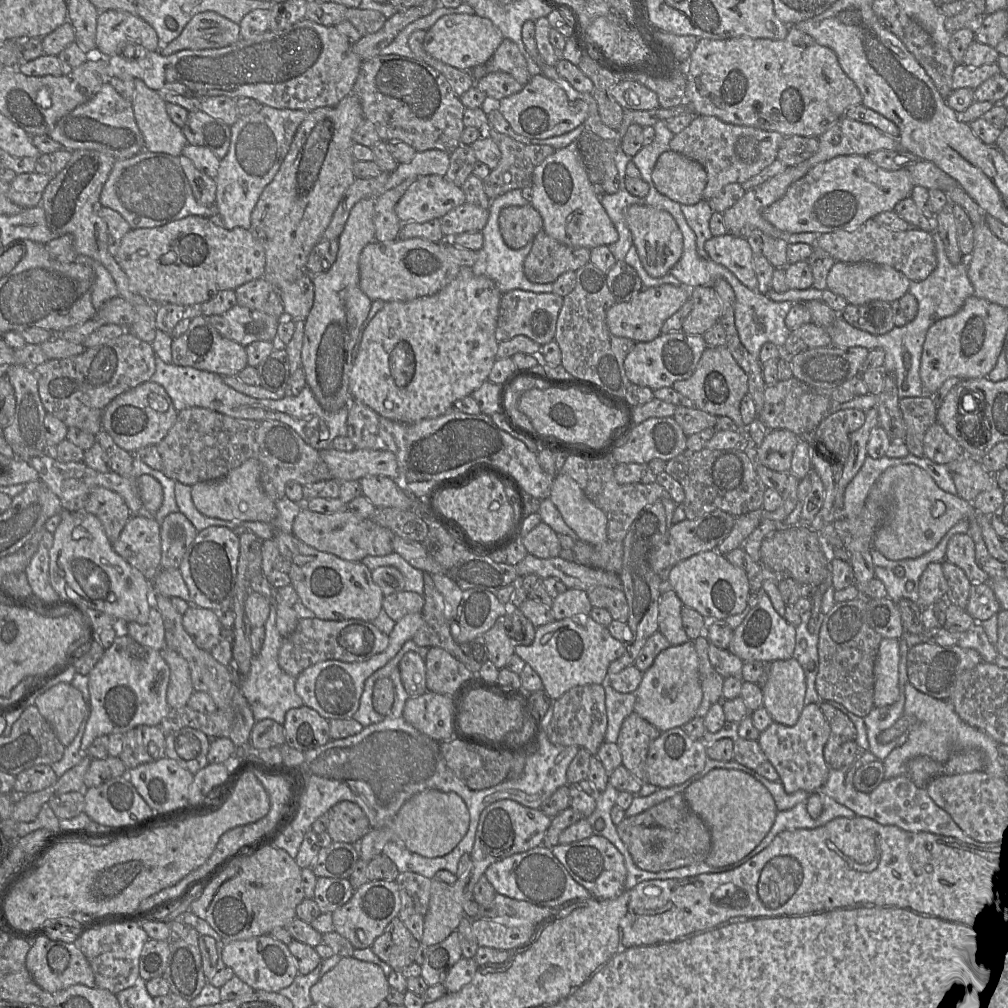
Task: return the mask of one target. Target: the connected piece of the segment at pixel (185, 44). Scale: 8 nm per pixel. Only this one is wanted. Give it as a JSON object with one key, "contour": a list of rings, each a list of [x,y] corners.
{"contour":[[[206,11],[196,14],[184,27],[181,34],[164,46],[161,53],[165,56],[185,49],[203,50],[229,46],[240,39],[240,27],[216,12]]]}

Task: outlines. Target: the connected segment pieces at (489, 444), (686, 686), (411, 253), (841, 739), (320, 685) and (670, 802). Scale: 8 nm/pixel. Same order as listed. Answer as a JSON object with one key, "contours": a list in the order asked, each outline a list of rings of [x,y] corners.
{"contours":[[[[351,401],[347,418],[347,436],[357,449],[390,451],[396,456],[399,479],[401,483],[433,480],[434,483],[457,479],[466,474],[477,464],[489,462],[510,473],[522,486],[524,492],[539,500],[549,498],[554,477],[548,475],[540,467],[537,454],[531,452],[520,440],[500,429],[489,415],[480,413],[469,415],[454,407],[447,413],[422,419],[414,423],[402,423],[384,418],[368,406]]],[[[693,641],[671,645],[660,652],[652,666],[643,673],[642,681],[634,693],[634,712],[660,732],[682,727],[697,716],[703,693],[699,681],[698,656]]],[[[420,238],[372,241],[363,248],[360,255],[359,287],[372,301],[410,301],[436,294],[456,278],[460,269],[441,243]]],[[[820,702],[819,707],[830,725],[830,735],[824,747],[824,759],[829,765],[841,745],[856,740],[857,730],[844,712],[834,708],[828,702]]],[[[411,613],[401,618],[389,634],[389,645],[381,653],[360,662],[326,660],[309,666],[295,680],[296,693],[304,705],[317,711],[326,719],[349,719],[358,710],[366,679],[386,665],[402,648],[405,642],[412,640],[422,625],[422,614]]],[[[682,793],[630,817],[618,825],[617,832],[636,865],[659,872],[704,862],[711,849],[711,833],[705,822],[690,808]]]]}

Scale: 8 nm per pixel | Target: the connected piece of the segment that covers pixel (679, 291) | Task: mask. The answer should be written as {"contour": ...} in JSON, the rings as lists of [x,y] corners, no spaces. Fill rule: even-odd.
{"contour":[[[662,284],[643,288],[628,302],[615,303],[606,313],[606,324],[616,337],[629,338],[635,342],[649,342],[661,334],[663,323],[671,317],[689,298],[684,285]]]}

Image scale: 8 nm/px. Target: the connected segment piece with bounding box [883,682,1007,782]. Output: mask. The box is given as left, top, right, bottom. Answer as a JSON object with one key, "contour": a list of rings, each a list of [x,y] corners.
{"contour":[[[907,682],[903,714],[914,717],[916,724],[908,730],[907,741],[893,749],[883,761],[884,780],[908,775],[908,762],[917,756],[927,756],[937,762],[945,763],[956,754],[979,751],[984,760],[982,771],[1007,782],[1007,775],[999,762],[999,743],[983,731],[962,721],[949,700],[936,699],[924,694]]]}

